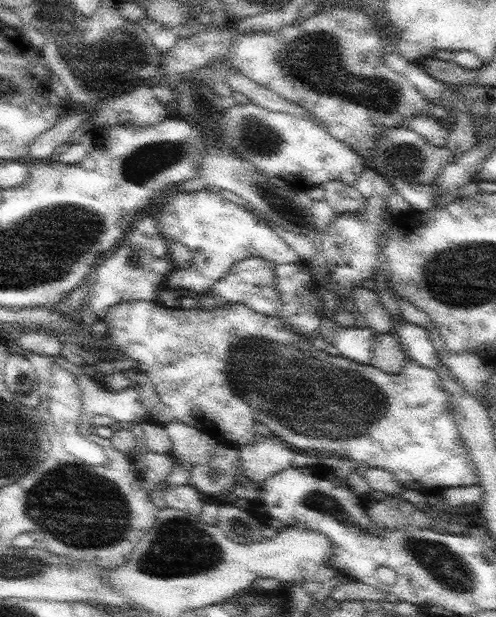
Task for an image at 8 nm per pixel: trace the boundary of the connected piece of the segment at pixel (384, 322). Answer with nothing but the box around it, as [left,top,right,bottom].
[351,287,393,332]

